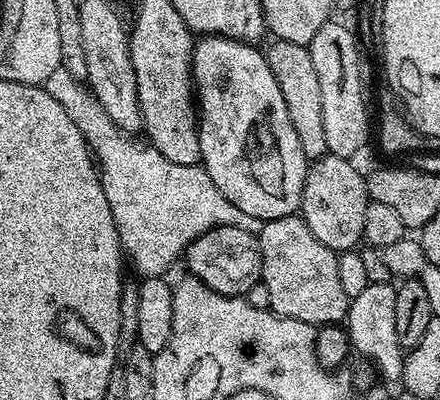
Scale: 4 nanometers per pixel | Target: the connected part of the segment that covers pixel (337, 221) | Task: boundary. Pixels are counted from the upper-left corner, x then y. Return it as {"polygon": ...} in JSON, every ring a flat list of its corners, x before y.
{"polygon":[[325,156,310,162,303,184,303,222,325,243,336,251,351,251,363,241,365,207,368,203,367,183,364,174,358,173,346,157]]}

